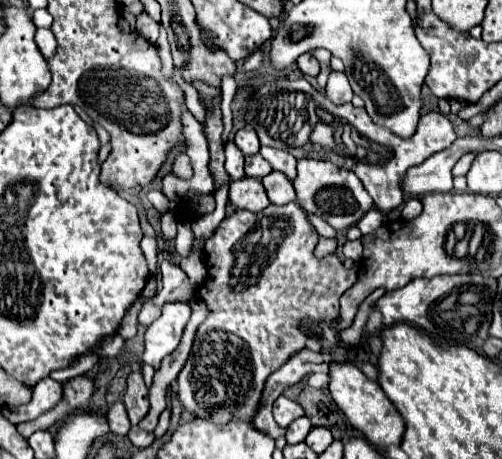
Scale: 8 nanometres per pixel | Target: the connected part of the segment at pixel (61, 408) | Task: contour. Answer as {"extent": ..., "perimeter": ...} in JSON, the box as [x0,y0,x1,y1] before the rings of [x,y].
{"extent":[16,376,93,440],"perimeter":[[[85,376],[71,378],[63,384],[63,400],[59,406],[49,410],[39,418],[30,422],[23,422],[16,425],[17,431],[26,440],[37,430],[49,429],[57,422],[63,421],[69,414],[75,410],[83,410],[91,406],[93,398],[93,382]]]}

